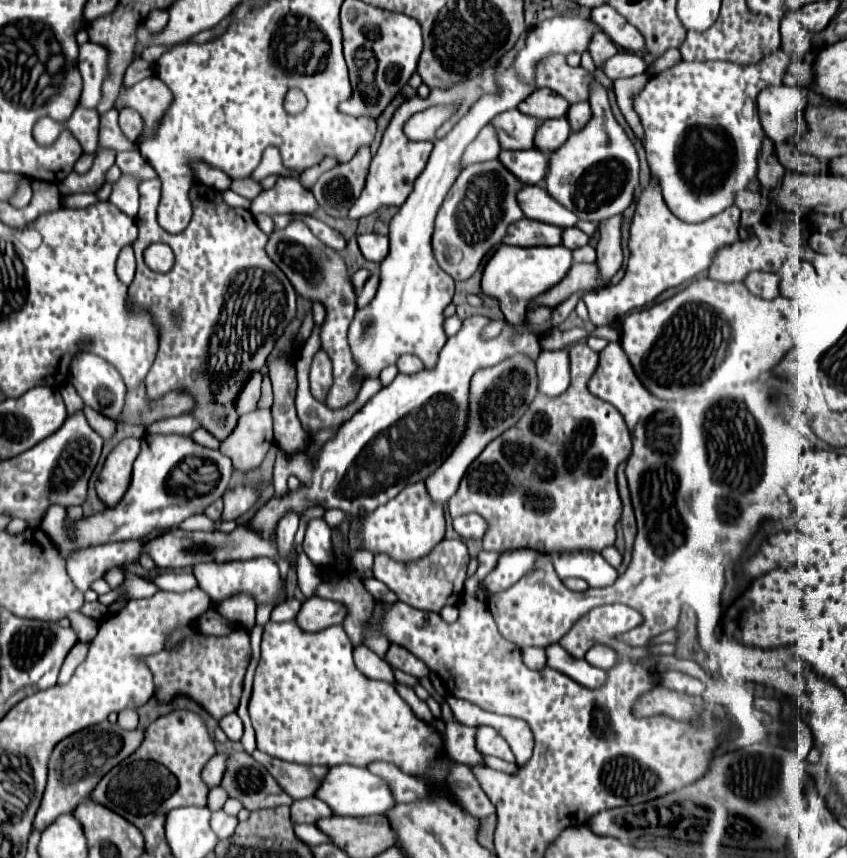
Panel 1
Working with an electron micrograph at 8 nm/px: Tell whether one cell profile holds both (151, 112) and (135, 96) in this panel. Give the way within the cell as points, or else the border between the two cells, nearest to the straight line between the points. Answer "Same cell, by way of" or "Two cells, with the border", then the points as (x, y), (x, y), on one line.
Same cell, by way of (146, 102)

